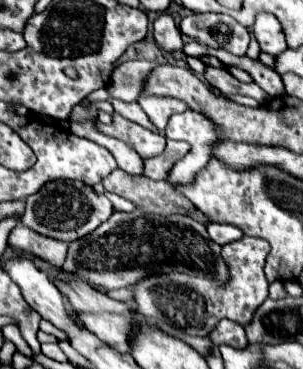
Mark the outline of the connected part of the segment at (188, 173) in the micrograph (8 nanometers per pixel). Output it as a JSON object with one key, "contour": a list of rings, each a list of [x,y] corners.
{"contour":[[[195,110],[173,114],[169,118],[167,128],[165,128],[165,136],[171,138],[171,140],[183,140],[183,142],[187,142],[191,146],[191,150],[181,160],[177,160],[175,166],[167,174],[167,182],[173,184],[173,186],[187,186],[187,184],[191,184],[195,180],[195,176],[211,162],[215,144],[219,144],[223,140],[221,134],[219,134],[219,126],[211,118],[207,118],[203,112],[195,112]]]}

